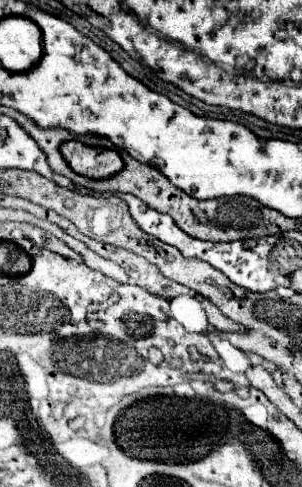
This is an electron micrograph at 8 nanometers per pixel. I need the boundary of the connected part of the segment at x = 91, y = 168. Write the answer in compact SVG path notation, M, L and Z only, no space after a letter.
M64 142L60 146L60 152L68 166L86 178L102 180L108 176L114 176L122 168L122 158L118 156L116 150L108 148L92 148L82 142Z

